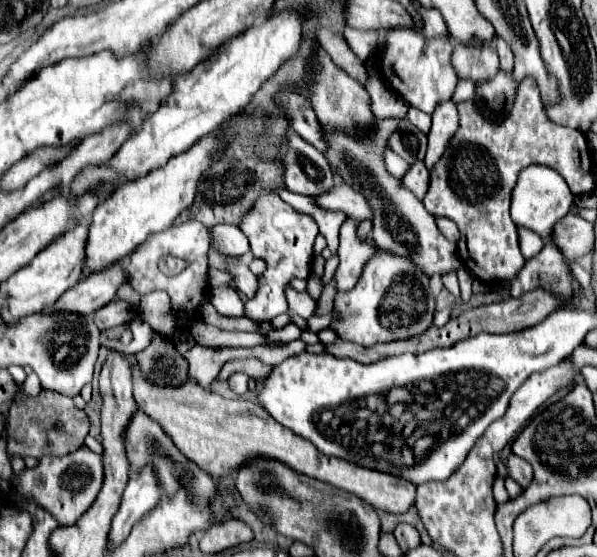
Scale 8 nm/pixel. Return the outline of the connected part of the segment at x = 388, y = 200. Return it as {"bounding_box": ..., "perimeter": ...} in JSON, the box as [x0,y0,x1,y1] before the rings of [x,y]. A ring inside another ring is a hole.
{"bounding_box":[326,119,462,275],"perimeter":[[[378,119],[370,137],[364,139],[350,139],[346,135],[326,133],[326,137],[330,139],[328,163],[332,171],[338,171],[338,175],[346,179],[346,185],[362,191],[370,199],[370,205],[374,207],[374,241],[378,247],[398,251],[398,255],[410,255],[410,259],[414,259],[414,263],[418,263],[422,271],[426,271],[426,275],[442,275],[462,265],[456,245],[438,231],[434,217],[424,209],[422,201],[406,191],[400,181],[390,177],[388,171],[382,167],[384,141],[388,139],[390,131],[400,125],[400,121],[402,119]]]}

